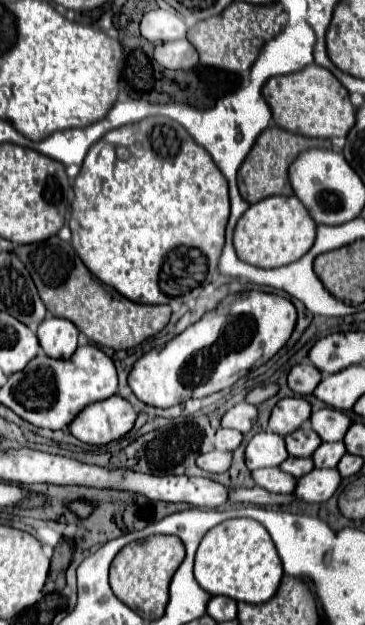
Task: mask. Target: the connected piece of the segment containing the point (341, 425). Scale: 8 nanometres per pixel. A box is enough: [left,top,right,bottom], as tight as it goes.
[311,407,349,441]

